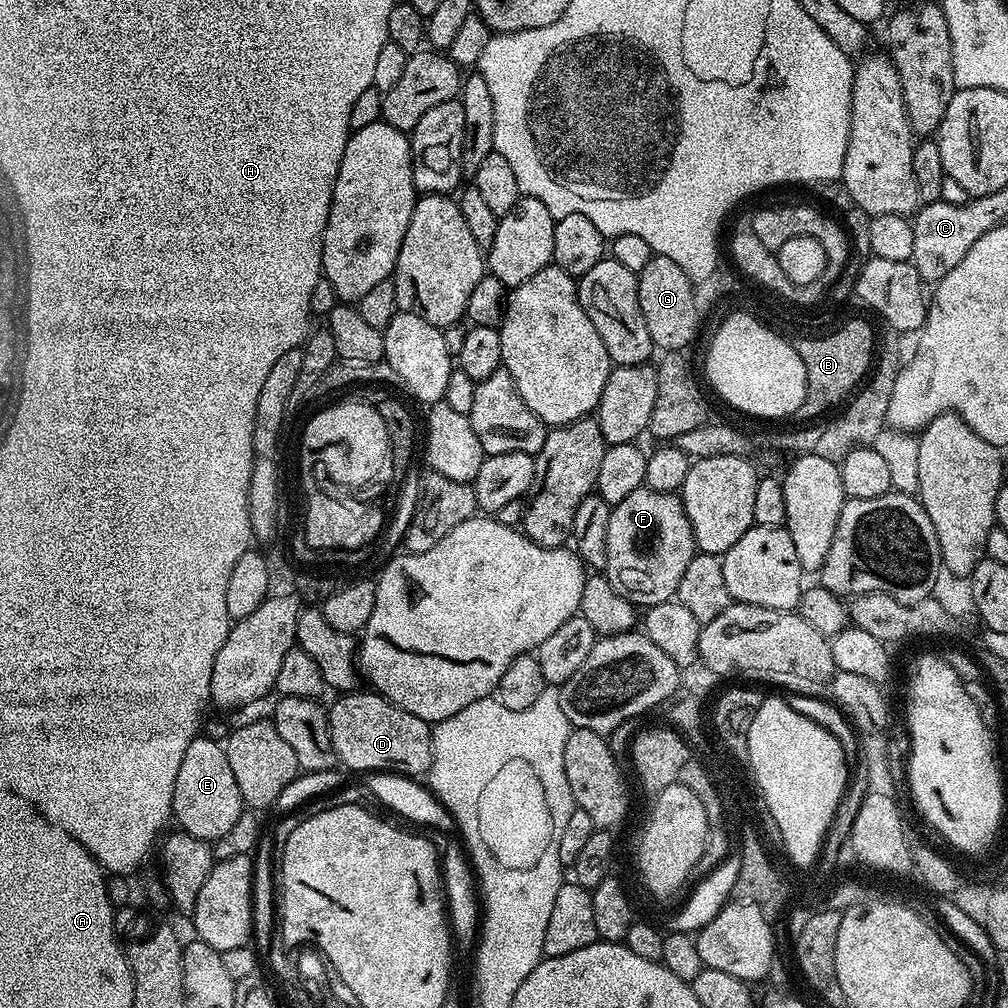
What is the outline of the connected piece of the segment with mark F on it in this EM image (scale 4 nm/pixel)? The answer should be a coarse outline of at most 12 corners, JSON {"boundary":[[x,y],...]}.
{"boundary":[[643,487],[606,526],[610,586],[677,595],[697,552],[683,499]]}

